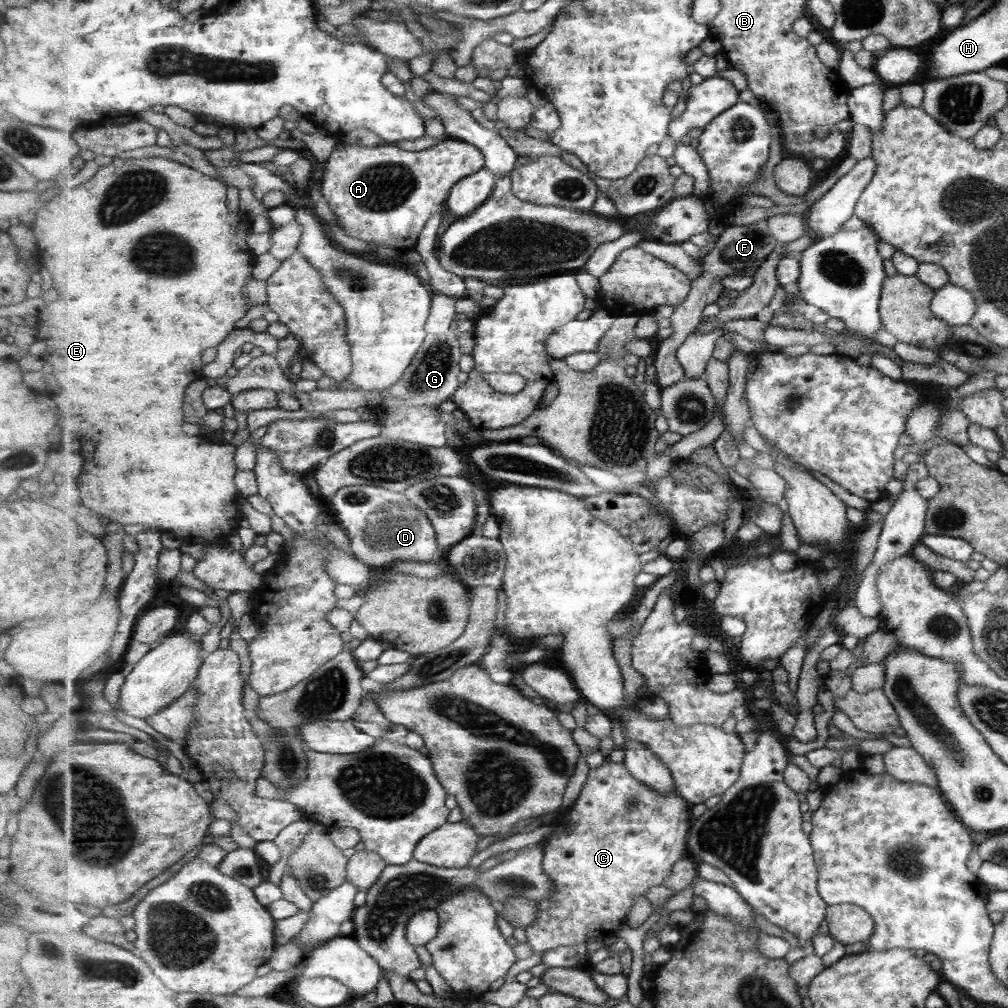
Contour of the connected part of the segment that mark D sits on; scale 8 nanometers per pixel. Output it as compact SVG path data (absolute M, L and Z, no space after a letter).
M345 486L329 503L335 522L348 536L355 558L381 571L397 562L431 562L441 549L431 519L405 493L379 486Z

